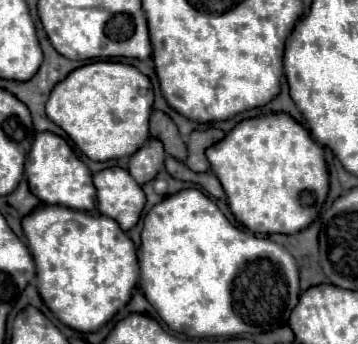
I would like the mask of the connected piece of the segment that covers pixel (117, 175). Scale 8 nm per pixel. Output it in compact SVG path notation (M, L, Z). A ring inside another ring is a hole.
M106 168L94 176L98 190L98 210L116 220L124 232L140 220L146 196L142 188L122 168Z

